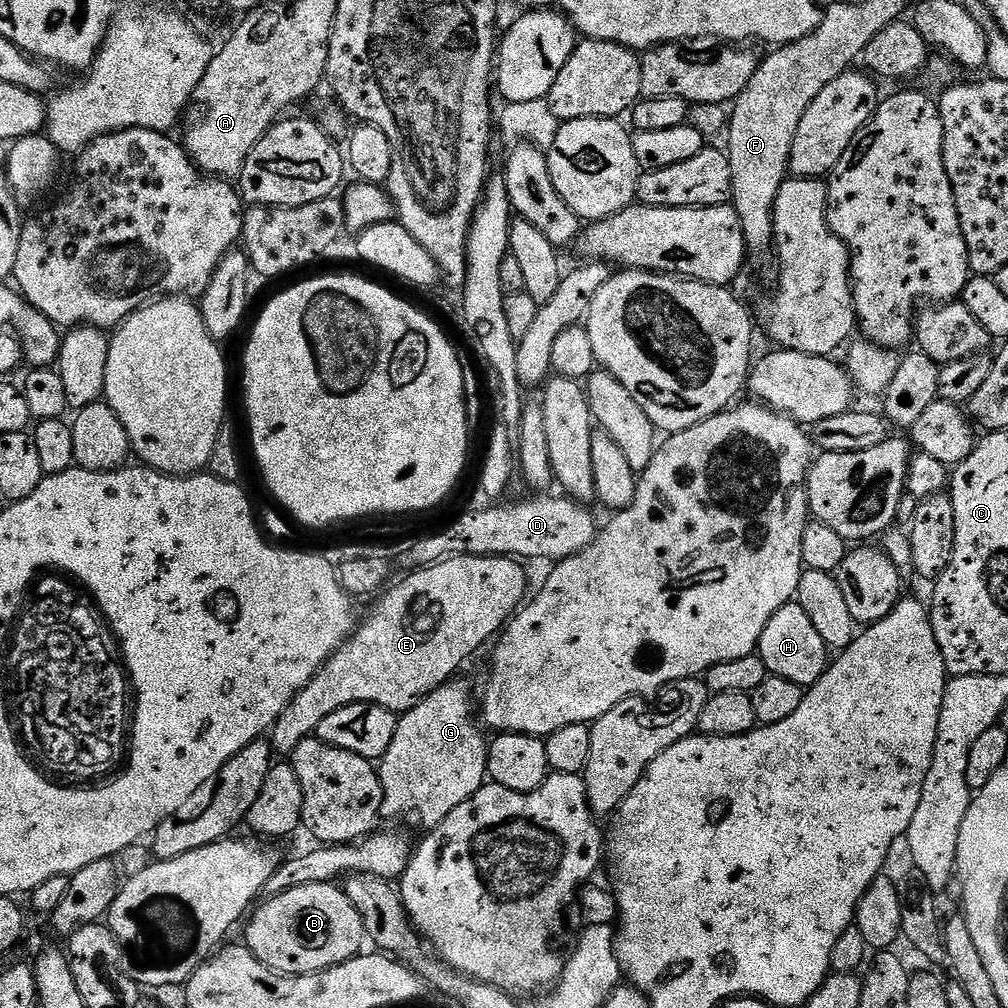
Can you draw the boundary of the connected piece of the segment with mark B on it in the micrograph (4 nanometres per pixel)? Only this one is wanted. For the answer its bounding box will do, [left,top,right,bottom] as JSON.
[246,883,366,976]

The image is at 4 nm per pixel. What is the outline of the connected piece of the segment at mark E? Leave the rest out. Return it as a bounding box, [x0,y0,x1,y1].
[270,556,529,757]

